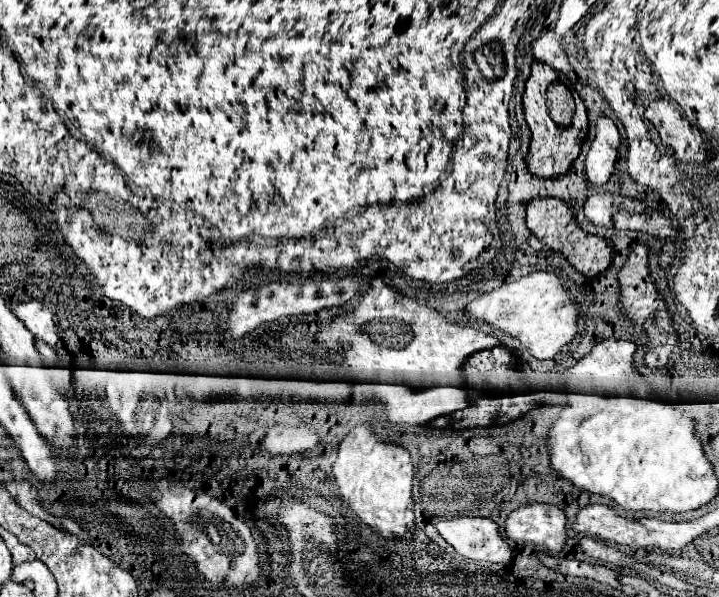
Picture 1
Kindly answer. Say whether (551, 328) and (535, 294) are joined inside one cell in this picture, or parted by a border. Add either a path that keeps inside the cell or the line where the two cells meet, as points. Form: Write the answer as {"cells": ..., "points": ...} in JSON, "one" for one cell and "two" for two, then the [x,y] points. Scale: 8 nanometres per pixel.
{"cells":"one","points":[[541,311]]}

